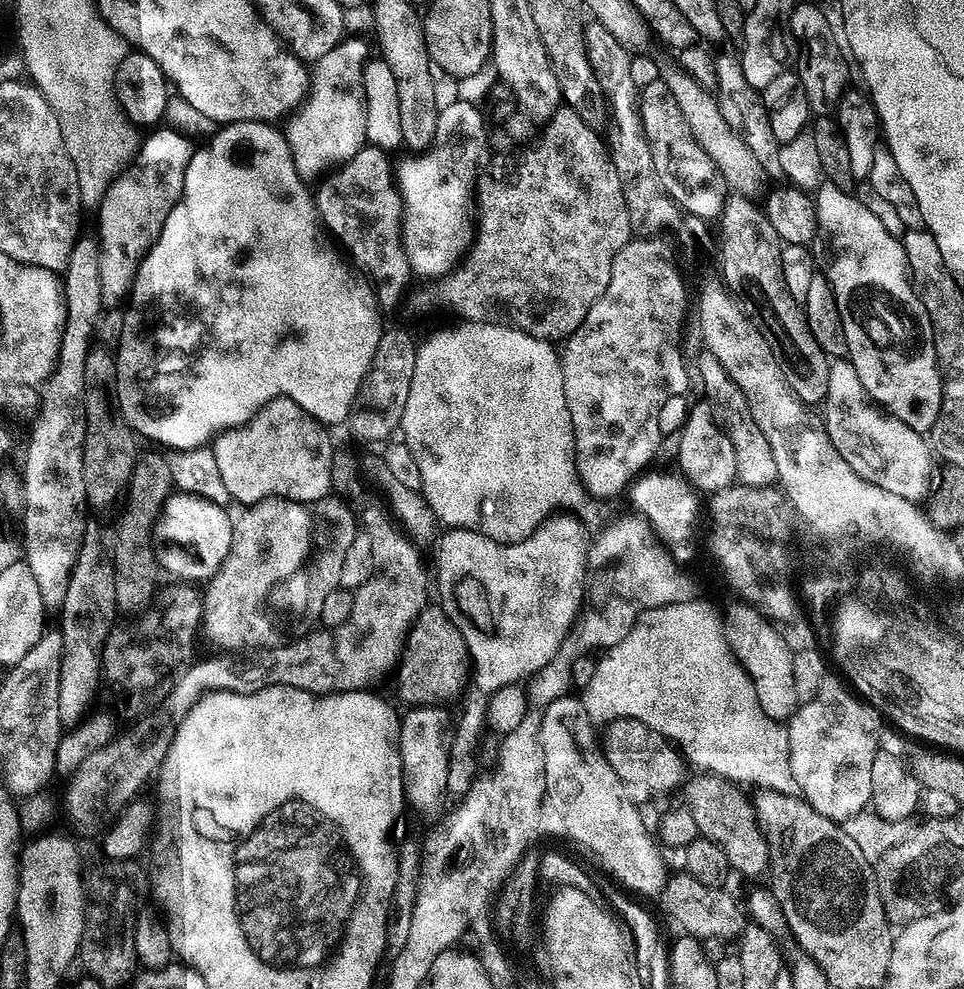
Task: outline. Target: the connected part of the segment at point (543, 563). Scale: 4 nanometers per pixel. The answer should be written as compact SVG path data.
M552 514L541 521L539 525L524 540L513 544L499 544L497 540L486 538L480 532L471 532L465 528L448 528L441 531L438 536L440 545L436 548L436 578L434 574L434 592L438 597L438 603L444 612L454 622L454 626L462 634L462 638L468 647L470 657L470 668L474 673L474 684L484 691L484 694L497 692L502 686L515 684L531 677L537 669L546 664L556 653L559 644L568 635L569 628L575 622L576 617L585 603L585 579L588 571L587 554L590 543L590 533L583 520L571 514Z

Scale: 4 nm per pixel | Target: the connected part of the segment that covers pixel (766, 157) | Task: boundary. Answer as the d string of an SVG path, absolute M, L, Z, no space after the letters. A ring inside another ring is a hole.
M717 55L715 59L717 86L714 95L722 110L722 116L726 118L726 122L730 122L730 126L740 135L742 142L746 142L746 146L750 146L750 150L756 155L758 162L762 162L769 181L783 181L782 166L778 162L778 150L781 145L774 138L774 130L764 105L763 95L754 86L750 86L750 82L746 82L746 74L742 74L739 59L733 55L732 57Z

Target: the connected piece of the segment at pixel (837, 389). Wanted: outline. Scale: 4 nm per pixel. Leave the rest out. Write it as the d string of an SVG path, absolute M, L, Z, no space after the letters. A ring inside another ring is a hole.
M836 358L829 363L822 418L832 445L864 480L913 502L923 501L923 496L925 499L929 495L928 479L934 476L934 456L929 441L881 409L875 401L868 400L858 372L846 358Z

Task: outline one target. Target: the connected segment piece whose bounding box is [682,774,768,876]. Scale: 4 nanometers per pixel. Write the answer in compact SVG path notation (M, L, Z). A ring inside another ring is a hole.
M711 774L689 775L683 781L683 807L694 818L697 833L703 839L717 844L728 856L733 869L745 868L752 876L765 875L768 867L768 847L757 826L751 801L739 792L733 781ZM692 776L692 777L691 777Z

